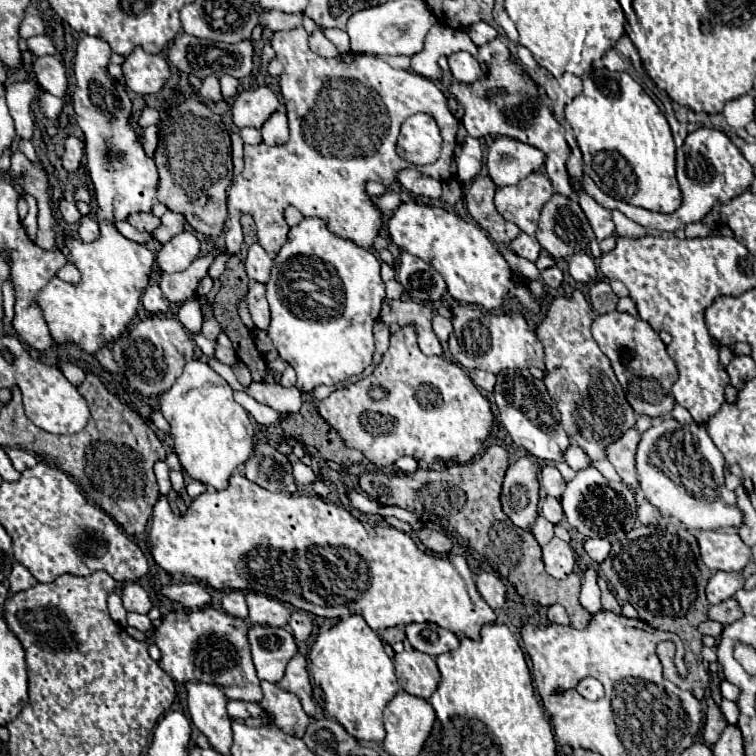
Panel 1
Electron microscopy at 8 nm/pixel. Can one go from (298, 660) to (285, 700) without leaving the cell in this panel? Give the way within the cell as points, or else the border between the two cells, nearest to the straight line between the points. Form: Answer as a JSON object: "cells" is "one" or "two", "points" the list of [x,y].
{"cells":"two","points":[[278,683],[287,691],[291,691],[291,693],[295,693],[299,697],[305,713],[311,718]]}

